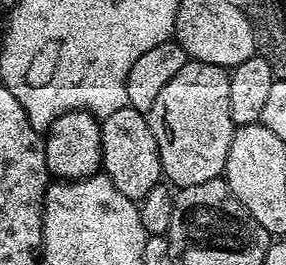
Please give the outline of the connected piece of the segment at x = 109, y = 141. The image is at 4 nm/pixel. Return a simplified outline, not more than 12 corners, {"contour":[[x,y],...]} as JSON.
{"contour":[[126,105],[100,124],[104,175],[144,199],[163,179],[147,116]]}

